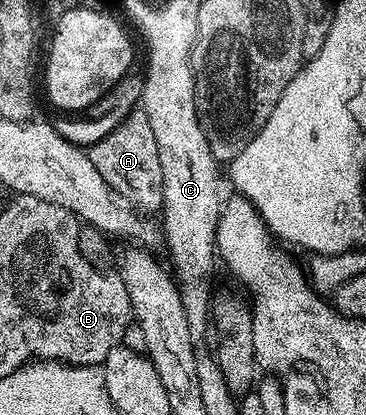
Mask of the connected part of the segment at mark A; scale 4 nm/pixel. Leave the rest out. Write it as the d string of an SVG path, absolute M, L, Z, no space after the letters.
M133 110L110 134L87 149L94 170L130 207L141 214L159 213L164 206L162 194L162 162L158 162L158 142L150 130L150 118L142 110Z

